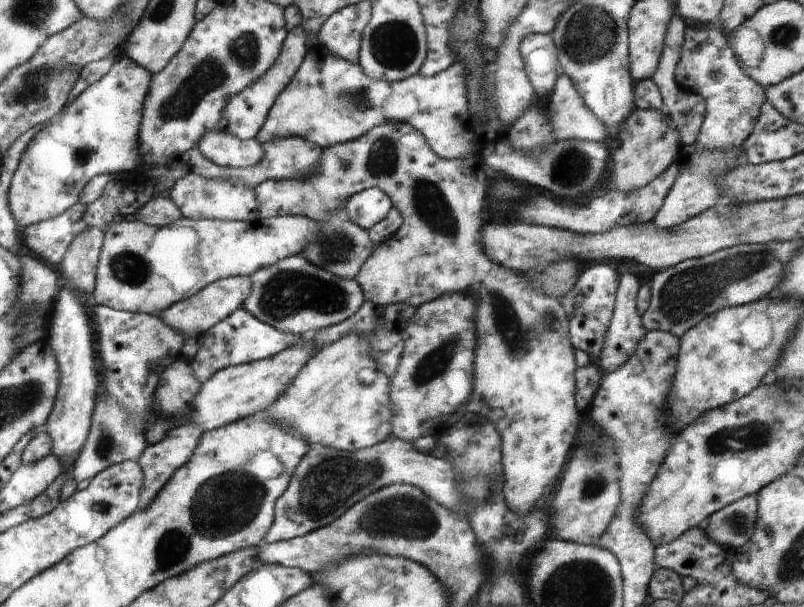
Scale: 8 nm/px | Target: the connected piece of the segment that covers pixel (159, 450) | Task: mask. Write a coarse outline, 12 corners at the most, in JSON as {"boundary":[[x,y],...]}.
{"boundary":[[171,429],[139,460],[145,472],[140,508],[148,508],[193,459],[206,430]]}

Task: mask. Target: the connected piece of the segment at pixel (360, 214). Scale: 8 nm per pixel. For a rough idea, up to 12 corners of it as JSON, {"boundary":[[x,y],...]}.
{"boundary":[[376,188],[354,194],[348,218],[366,230],[393,206]]}

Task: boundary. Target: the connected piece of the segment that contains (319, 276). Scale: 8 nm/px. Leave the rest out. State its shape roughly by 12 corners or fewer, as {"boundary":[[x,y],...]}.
{"boundary":[[302,255],[249,277],[245,310],[307,336],[348,320],[365,301]]}

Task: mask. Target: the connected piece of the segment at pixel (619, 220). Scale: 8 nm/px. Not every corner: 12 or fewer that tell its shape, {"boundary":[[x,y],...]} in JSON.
{"boundary":[[677,162],[639,190],[606,190],[588,204],[530,200],[524,220],[574,233],[650,223]]}

